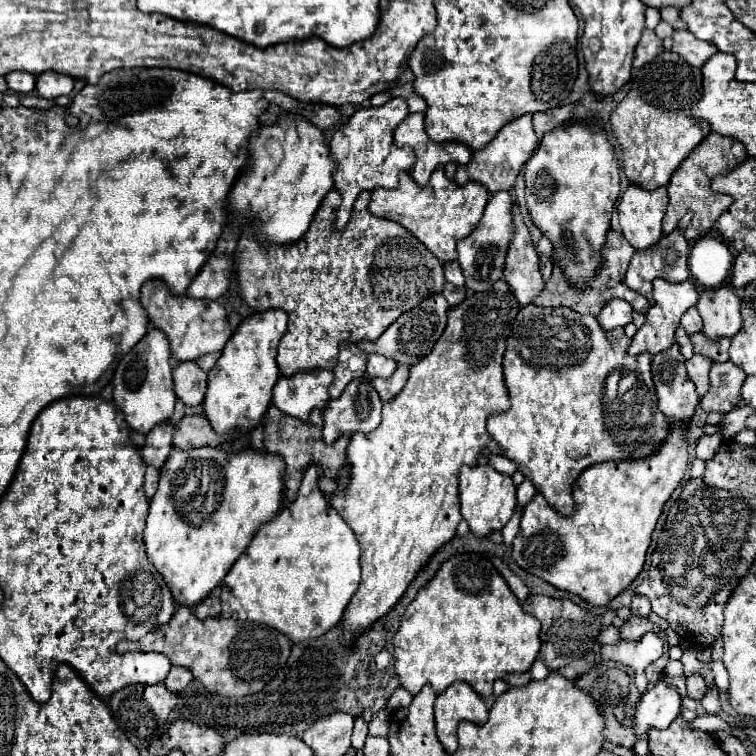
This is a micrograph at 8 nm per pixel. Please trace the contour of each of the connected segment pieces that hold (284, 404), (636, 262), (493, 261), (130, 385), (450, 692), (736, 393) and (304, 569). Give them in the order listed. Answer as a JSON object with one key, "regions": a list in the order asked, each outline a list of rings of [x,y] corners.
{"regions":[[[[313,370],[301,372],[291,378],[281,376],[273,388],[273,404],[283,412],[299,420],[307,420],[313,408],[323,410],[329,402],[327,388],[333,382],[333,372]]],[[[677,228],[663,236],[655,246],[645,252],[635,252],[627,268],[627,286],[651,300],[651,282],[665,278],[669,282],[689,280],[689,242]]],[[[509,192],[493,194],[485,206],[485,214],[483,214],[481,222],[477,224],[477,228],[465,240],[457,242],[459,264],[465,274],[465,284],[473,292],[489,290],[503,276],[507,246],[509,246],[509,238],[513,234],[513,228],[511,228],[513,216],[511,216],[511,206],[509,206],[511,200],[513,200],[513,196]]],[[[157,328],[147,332],[139,344],[121,358],[113,374],[113,404],[123,412],[129,430],[147,434],[153,426],[171,418],[177,396],[171,380],[171,350],[169,340]]],[[[453,682],[453,686],[439,694],[435,700],[435,726],[445,752],[455,752],[455,734],[461,720],[469,720],[479,726],[485,724],[487,714],[489,710],[481,696],[465,682]]],[[[723,362],[723,364],[713,364],[711,374],[709,374],[709,390],[701,398],[701,408],[703,412],[719,412],[727,414],[735,406],[741,404],[741,386],[745,382],[743,370],[737,370],[733,362]]],[[[317,468],[305,470],[297,500],[281,510],[271,522],[263,524],[257,536],[251,540],[245,556],[241,556],[221,586],[221,616],[251,620],[267,624],[281,634],[289,636],[291,642],[313,640],[329,632],[339,624],[345,606],[359,586],[359,544],[346,522],[327,504],[317,486]]]]}

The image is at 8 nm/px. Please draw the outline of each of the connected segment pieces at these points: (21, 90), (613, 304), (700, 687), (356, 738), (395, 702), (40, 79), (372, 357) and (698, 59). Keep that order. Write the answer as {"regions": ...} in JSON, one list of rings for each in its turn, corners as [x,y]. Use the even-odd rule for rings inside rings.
{"regions":[[[[11,72],[5,76],[5,80],[17,94],[29,94],[35,90],[35,76],[31,76],[29,72]]],[[[609,300],[603,310],[599,312],[597,320],[603,330],[615,330],[615,328],[625,328],[631,322],[631,306],[625,304],[623,300]]],[[[699,672],[697,674],[691,674],[687,678],[687,696],[689,698],[701,700],[703,694],[705,694],[705,690],[707,690],[707,686],[705,686],[705,680],[703,680],[703,676]]],[[[361,716],[355,718],[355,728],[353,728],[353,748],[361,750],[365,746],[365,738],[367,738],[367,724],[363,722]]],[[[397,688],[397,690],[395,690],[395,694],[391,696],[389,704],[387,704],[387,710],[397,710],[397,708],[401,708],[401,706],[409,706],[409,702],[411,702],[411,700],[413,700],[413,696],[411,696],[407,690]]],[[[45,72],[37,76],[37,94],[43,98],[57,98],[63,94],[71,94],[75,80],[65,76],[65,74],[57,74],[57,72]]],[[[369,354],[369,360],[367,360],[367,376],[379,376],[379,378],[389,378],[395,370],[395,362],[391,358],[385,358],[385,356],[379,356],[379,354]]],[[[675,30],[673,32],[671,50],[695,68],[701,68],[705,64],[705,60],[717,52],[717,48],[713,44],[695,38],[689,30]]]]}

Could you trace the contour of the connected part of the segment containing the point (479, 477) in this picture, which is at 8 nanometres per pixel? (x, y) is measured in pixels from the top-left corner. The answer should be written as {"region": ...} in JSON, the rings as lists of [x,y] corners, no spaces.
{"region":[[[463,466],[459,470],[459,504],[461,504],[461,516],[467,520],[471,532],[475,536],[489,536],[495,530],[501,530],[515,510],[515,484],[511,476],[505,476],[497,472],[495,468],[487,466]]]}

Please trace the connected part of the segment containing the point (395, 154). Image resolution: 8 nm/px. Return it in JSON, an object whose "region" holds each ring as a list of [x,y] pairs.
{"region":[[[393,98],[379,108],[371,106],[371,108],[357,110],[349,118],[349,122],[333,134],[333,140],[329,144],[331,160],[337,160],[333,182],[343,198],[337,210],[337,220],[335,220],[337,226],[343,228],[347,224],[353,202],[359,196],[359,192],[363,190],[371,192],[375,188],[395,188],[399,184],[399,174],[411,170],[415,162],[413,150],[409,146],[397,148],[393,144],[393,130],[405,120],[407,114],[409,114],[407,102],[403,98]]]}

